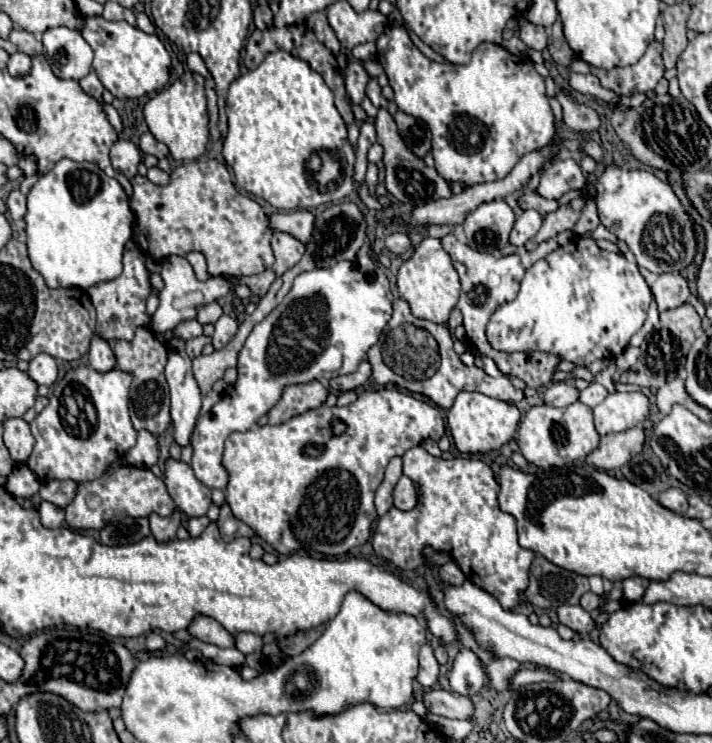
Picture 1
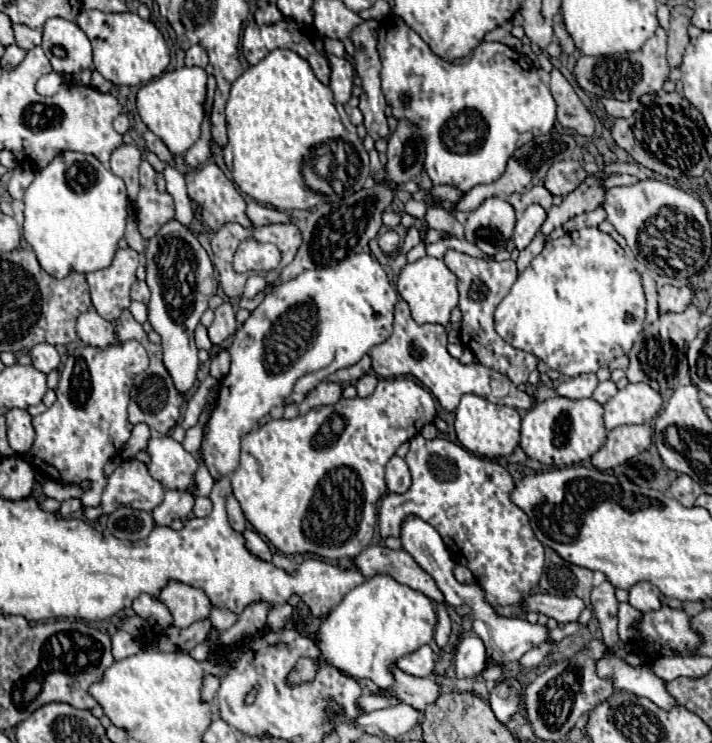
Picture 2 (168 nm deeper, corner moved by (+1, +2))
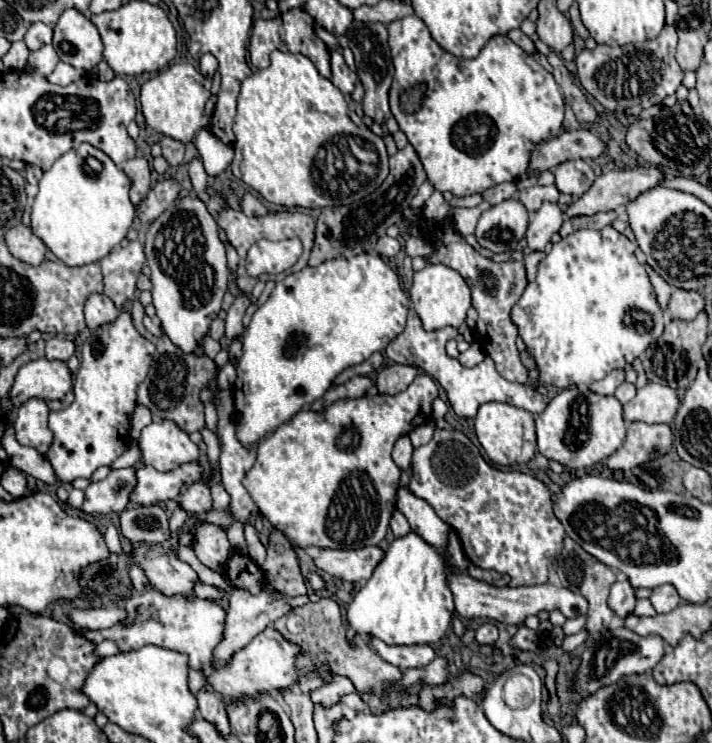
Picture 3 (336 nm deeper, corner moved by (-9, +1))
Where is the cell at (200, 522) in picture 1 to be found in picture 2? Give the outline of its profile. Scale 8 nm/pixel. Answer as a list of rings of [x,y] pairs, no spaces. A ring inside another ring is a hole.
[[[195,498],[195,506],[193,506],[193,516],[195,518],[205,518],[211,512],[211,500],[209,498]]]

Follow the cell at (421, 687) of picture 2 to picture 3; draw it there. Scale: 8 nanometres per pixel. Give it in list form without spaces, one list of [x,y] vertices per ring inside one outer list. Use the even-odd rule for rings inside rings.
[[[321,599],[317,603],[309,603],[297,609],[297,615],[303,617],[303,639],[291,639],[301,647],[299,657],[295,657],[295,671],[299,673],[299,691],[311,693],[313,689],[321,687],[321,675],[309,677],[309,673],[319,673],[319,669],[329,669],[331,673],[349,677],[359,693],[385,689],[389,681],[401,679],[399,667],[383,661],[367,643],[365,637],[355,637],[355,641],[347,641],[347,625],[341,619],[339,605],[333,599]]]

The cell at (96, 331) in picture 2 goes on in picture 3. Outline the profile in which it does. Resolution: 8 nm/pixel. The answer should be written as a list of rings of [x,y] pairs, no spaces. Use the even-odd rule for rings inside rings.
[[[91,293],[85,301],[85,321],[89,329],[97,329],[103,323],[115,321],[119,315],[119,309],[113,305],[113,301],[103,293]]]

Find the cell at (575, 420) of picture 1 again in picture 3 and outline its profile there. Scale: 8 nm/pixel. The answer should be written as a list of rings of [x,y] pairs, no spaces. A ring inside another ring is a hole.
[[[565,389],[557,393],[547,409],[535,419],[535,425],[539,453],[569,469],[591,467],[607,459],[625,441],[623,405],[615,397],[603,397],[591,389]]]

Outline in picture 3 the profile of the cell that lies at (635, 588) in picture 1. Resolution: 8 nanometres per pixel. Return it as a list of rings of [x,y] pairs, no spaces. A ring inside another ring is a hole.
[[[669,583],[655,587],[653,593],[651,593],[651,603],[653,603],[653,607],[655,607],[657,613],[669,613],[669,611],[673,611],[681,601],[683,601],[683,599],[679,597],[677,589],[675,589],[673,585],[669,585]]]

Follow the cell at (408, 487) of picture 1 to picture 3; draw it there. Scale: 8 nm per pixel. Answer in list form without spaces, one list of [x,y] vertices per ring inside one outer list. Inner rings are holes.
[[[409,435],[399,437],[399,441],[393,447],[393,461],[397,463],[397,467],[407,469],[411,465],[411,455],[413,455],[413,445],[409,441]]]

